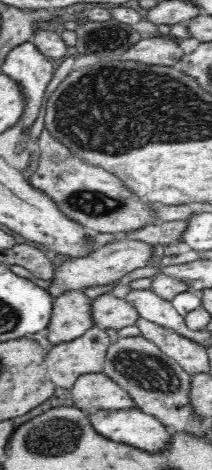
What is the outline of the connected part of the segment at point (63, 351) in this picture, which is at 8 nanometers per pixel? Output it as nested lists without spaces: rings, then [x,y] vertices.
[[[96,326],[73,341],[53,345],[44,359],[49,379],[69,389],[79,375],[102,372],[109,346],[109,335]]]

